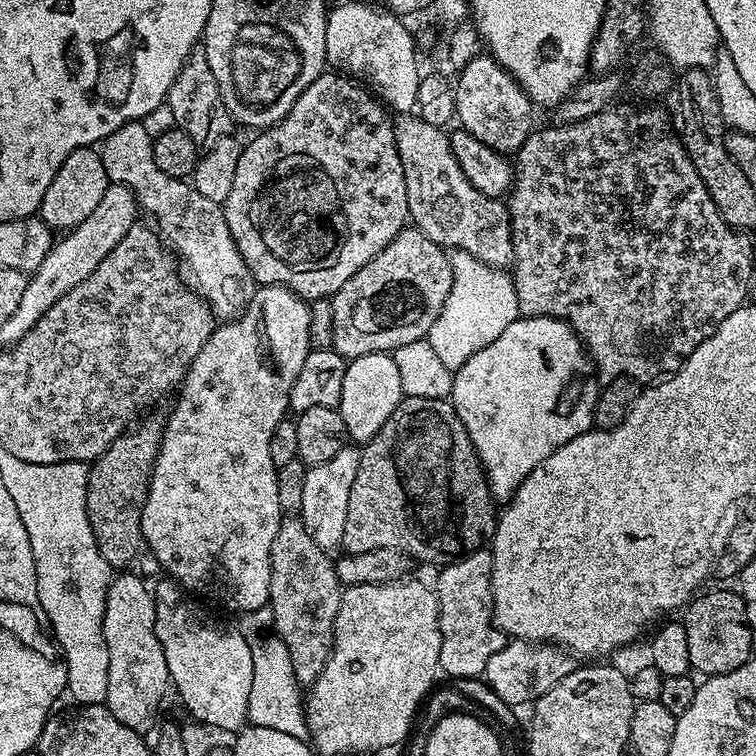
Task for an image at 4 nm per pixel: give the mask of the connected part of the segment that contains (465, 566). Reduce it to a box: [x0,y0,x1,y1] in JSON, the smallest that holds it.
[434,547,506,677]

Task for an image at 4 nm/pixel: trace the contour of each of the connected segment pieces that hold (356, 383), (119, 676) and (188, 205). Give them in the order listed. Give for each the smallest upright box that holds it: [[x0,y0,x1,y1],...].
[[339,352,405,442],[104,570,170,733],[99,122,258,322]]

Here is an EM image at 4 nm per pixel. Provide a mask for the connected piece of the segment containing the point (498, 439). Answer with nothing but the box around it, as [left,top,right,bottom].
[450,316,601,501]

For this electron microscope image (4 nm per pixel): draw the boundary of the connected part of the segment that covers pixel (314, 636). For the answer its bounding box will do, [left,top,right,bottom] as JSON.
[270,514,342,686]

